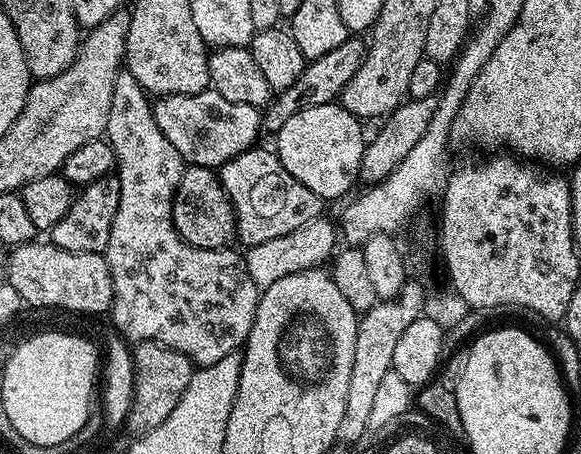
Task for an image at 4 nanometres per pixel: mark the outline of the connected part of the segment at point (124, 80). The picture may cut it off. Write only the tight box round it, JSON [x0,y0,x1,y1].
[103,67,262,367]

